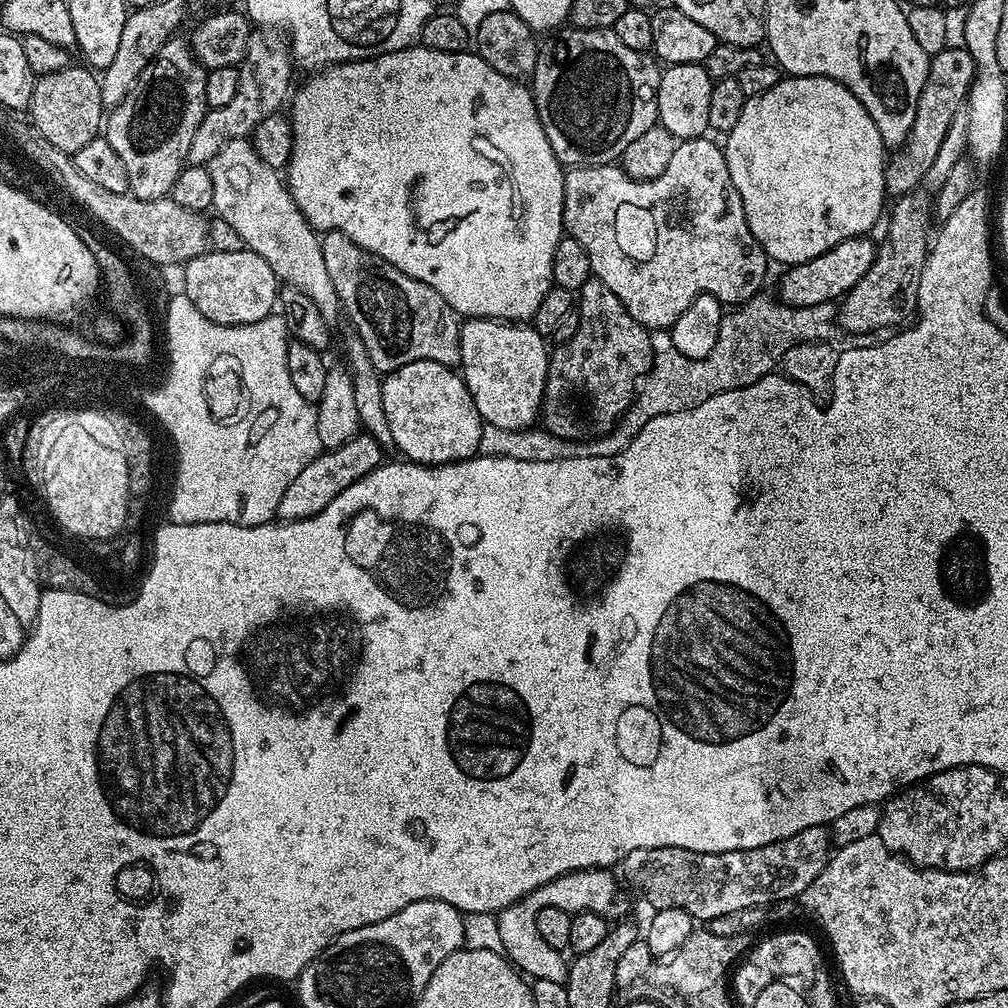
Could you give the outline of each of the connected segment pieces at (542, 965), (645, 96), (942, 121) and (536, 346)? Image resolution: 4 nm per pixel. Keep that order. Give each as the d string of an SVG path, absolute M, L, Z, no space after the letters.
M584 868L581 872L571 872L565 876L554 878L538 890L523 896L516 904L504 908L496 916L498 934L502 937L504 955L525 977L533 981L545 979L551 982L565 983L568 979L567 959L563 960L561 949L548 945L542 934L538 934L538 910L546 910L546 906L558 906L558 910L570 913L599 912L608 914L616 904L616 880L613 873L606 868Z
M564 26L548 41L539 45L536 54L536 69L530 77L530 91L542 130L550 138L550 150L564 166L585 164L611 164L619 161L622 150L630 146L658 123L658 86L661 65L651 55L629 50L611 28L580 29Z
M943 48L929 59L926 82L914 114L914 126L910 126L910 134L902 150L889 155L884 166L884 190L889 197L902 197L923 185L926 170L930 170L946 138L946 130L950 130L950 122L954 122L954 114L965 107L975 78L976 63L967 48Z
M468 318L461 323L458 368L484 424L493 424L502 430L528 430L535 425L532 423L537 423L548 373L550 347L548 348L547 343L549 344L549 341L540 336L538 330L528 322Z

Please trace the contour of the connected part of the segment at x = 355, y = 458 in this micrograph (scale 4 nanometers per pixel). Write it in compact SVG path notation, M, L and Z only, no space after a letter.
M358 434L342 446L321 451L314 462L310 462L310 466L306 466L306 470L302 470L298 478L294 478L294 482L286 486L286 494L282 494L282 502L278 502L276 516L281 521L305 520L326 510L326 506L330 506L330 502L334 502L334 498L338 498L342 490L346 490L346 486L358 482L380 467L385 456L385 449L380 447L373 436L367 434Z

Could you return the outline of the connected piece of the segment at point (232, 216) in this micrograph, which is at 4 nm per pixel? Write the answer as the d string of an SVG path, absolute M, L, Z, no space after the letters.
M247 139L224 144L206 167L214 182L211 211L220 215L221 222L244 243L241 245L247 251L258 254L258 258L274 270L281 285L306 294L306 298L322 310L322 318L336 322L342 316L342 309L338 290L334 290L334 282L322 258L320 236L288 193L288 185L281 173L262 162Z

